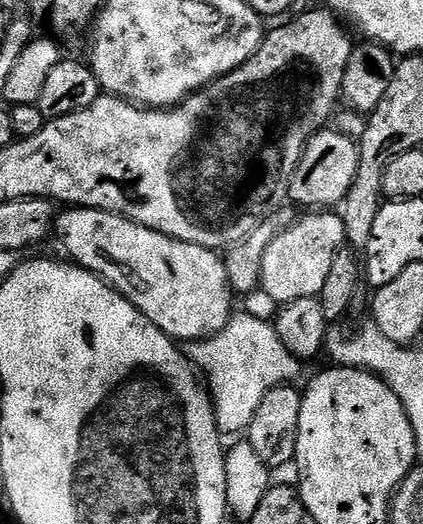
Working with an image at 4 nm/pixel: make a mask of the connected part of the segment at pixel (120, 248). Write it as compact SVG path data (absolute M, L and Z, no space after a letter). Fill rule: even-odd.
M64 208L57 213L54 238L64 245L69 254L65 255L75 265L104 279L170 339L187 344L213 338L234 313L228 267L215 250L179 242L120 214L83 208Z

